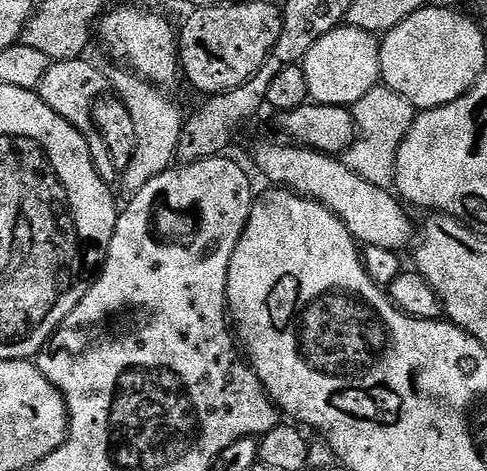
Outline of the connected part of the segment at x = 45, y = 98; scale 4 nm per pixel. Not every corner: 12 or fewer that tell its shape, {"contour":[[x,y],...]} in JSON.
{"contour":[[87,59],[55,61],[38,98],[88,143],[100,179],[116,170],[92,121],[104,73]]}

